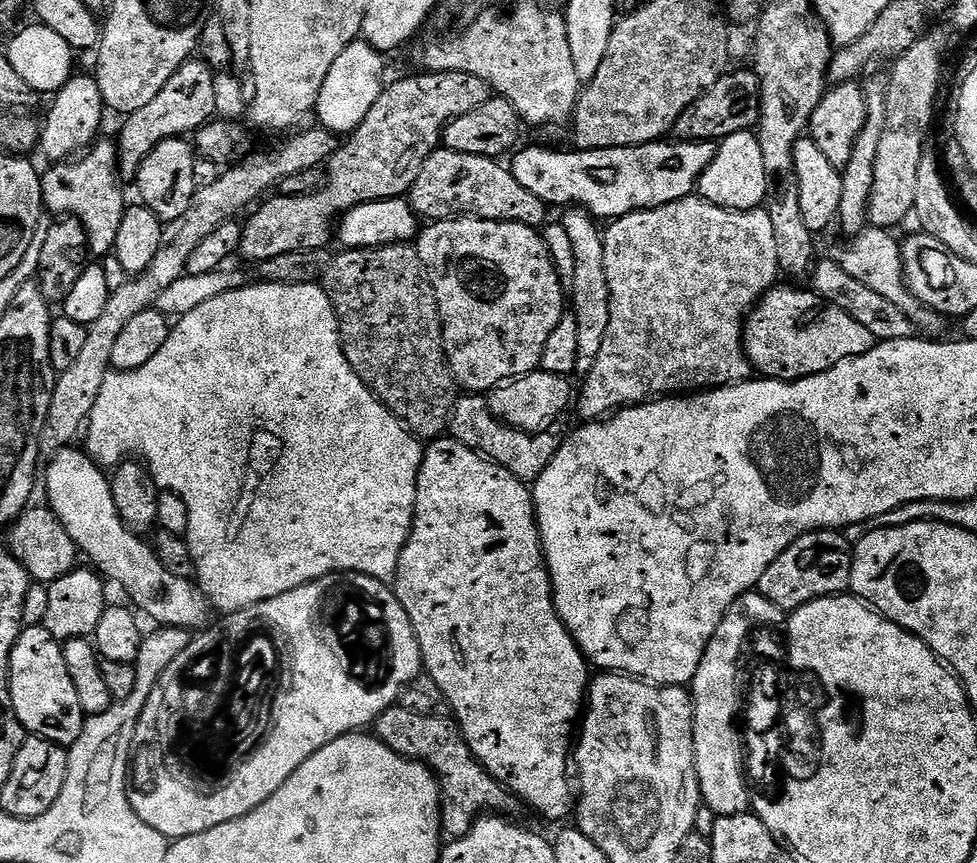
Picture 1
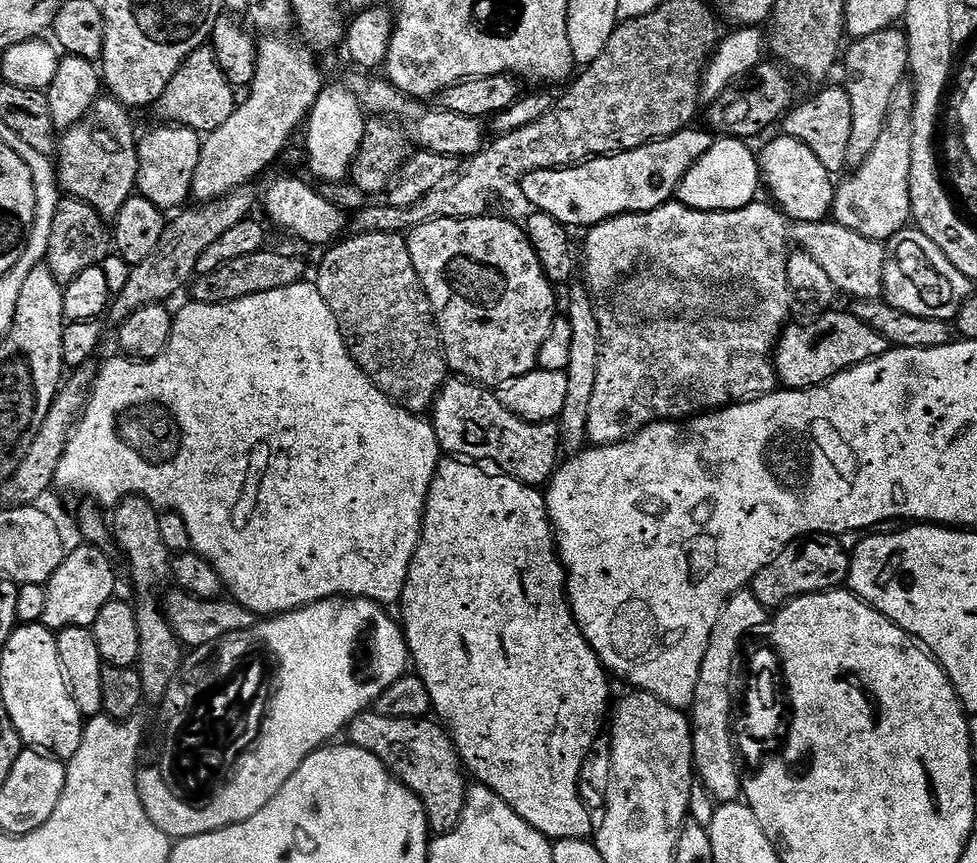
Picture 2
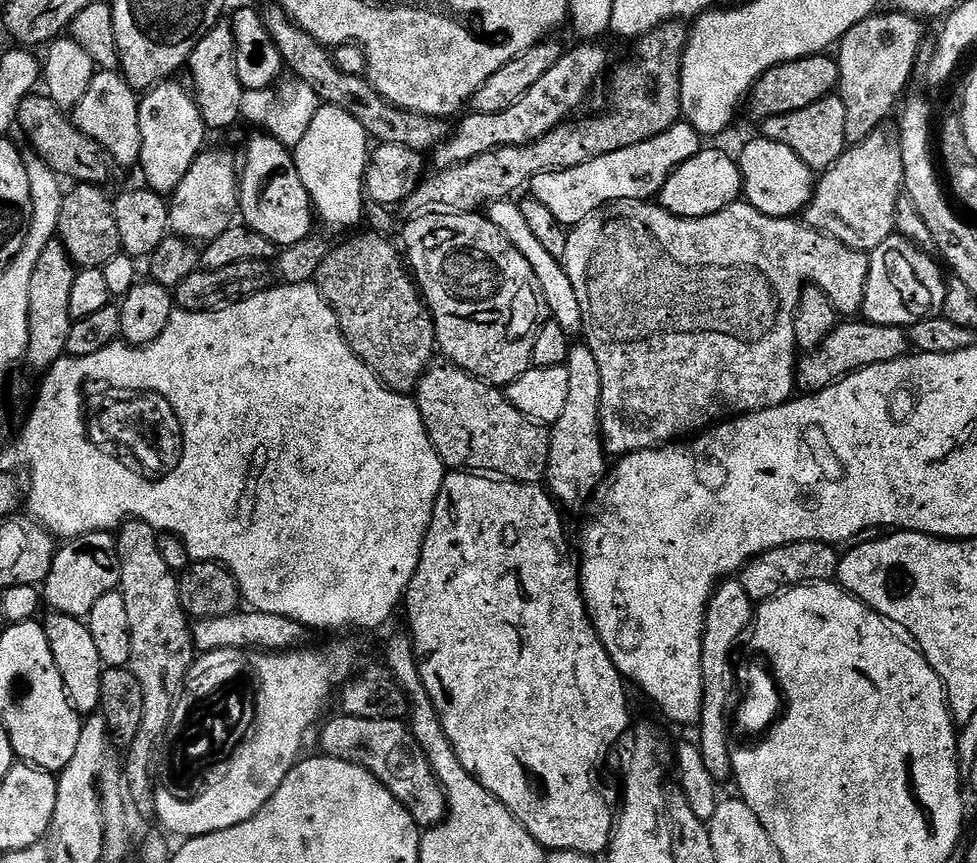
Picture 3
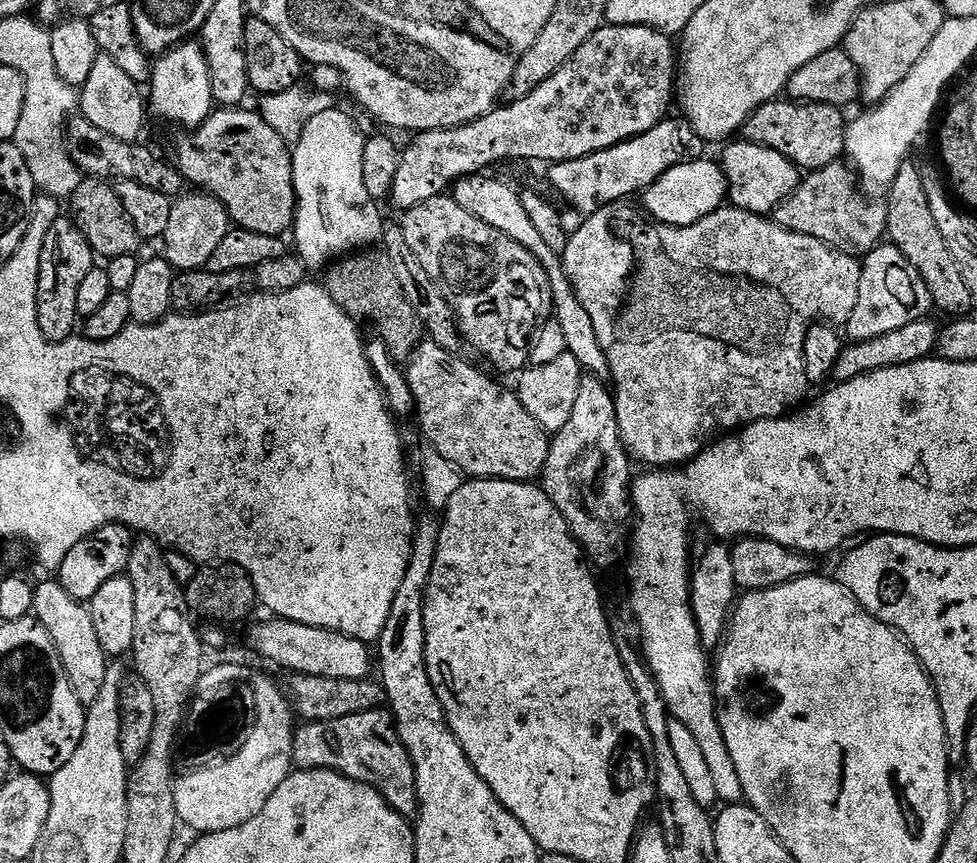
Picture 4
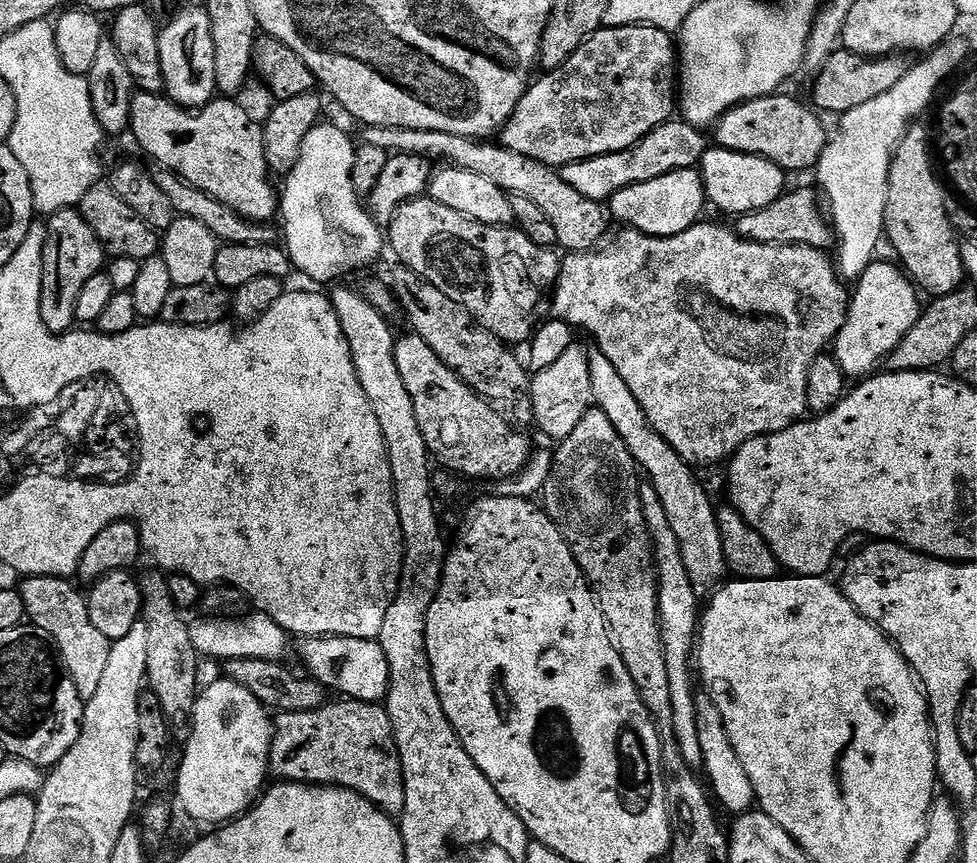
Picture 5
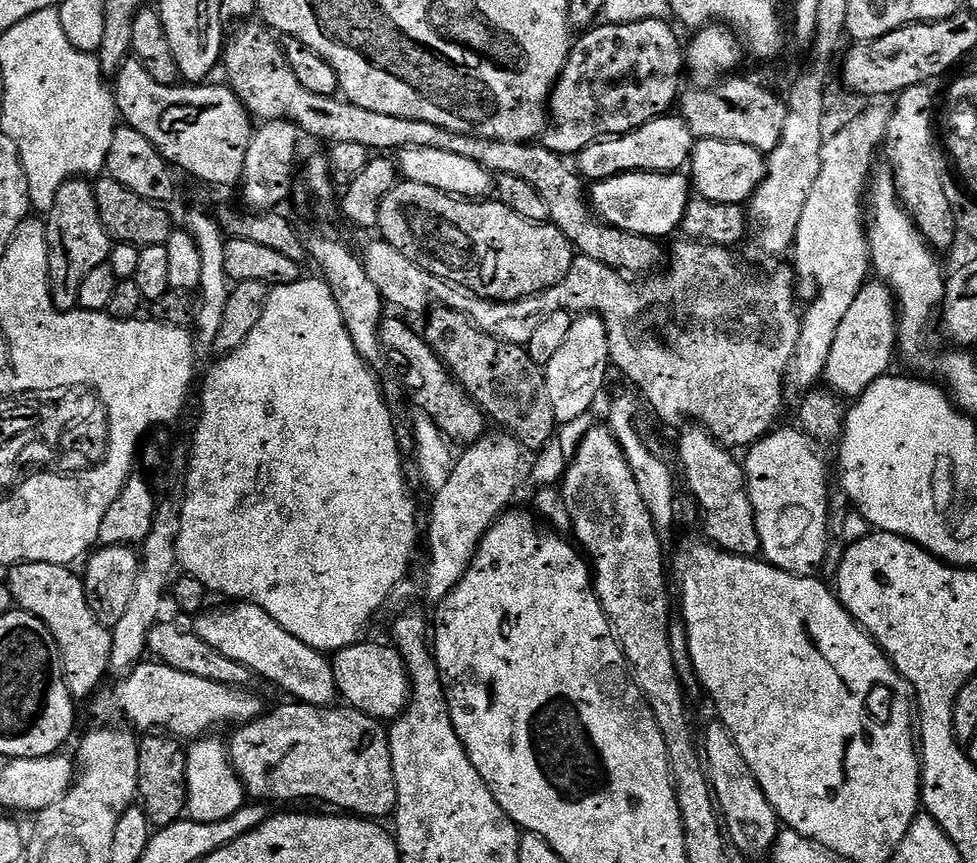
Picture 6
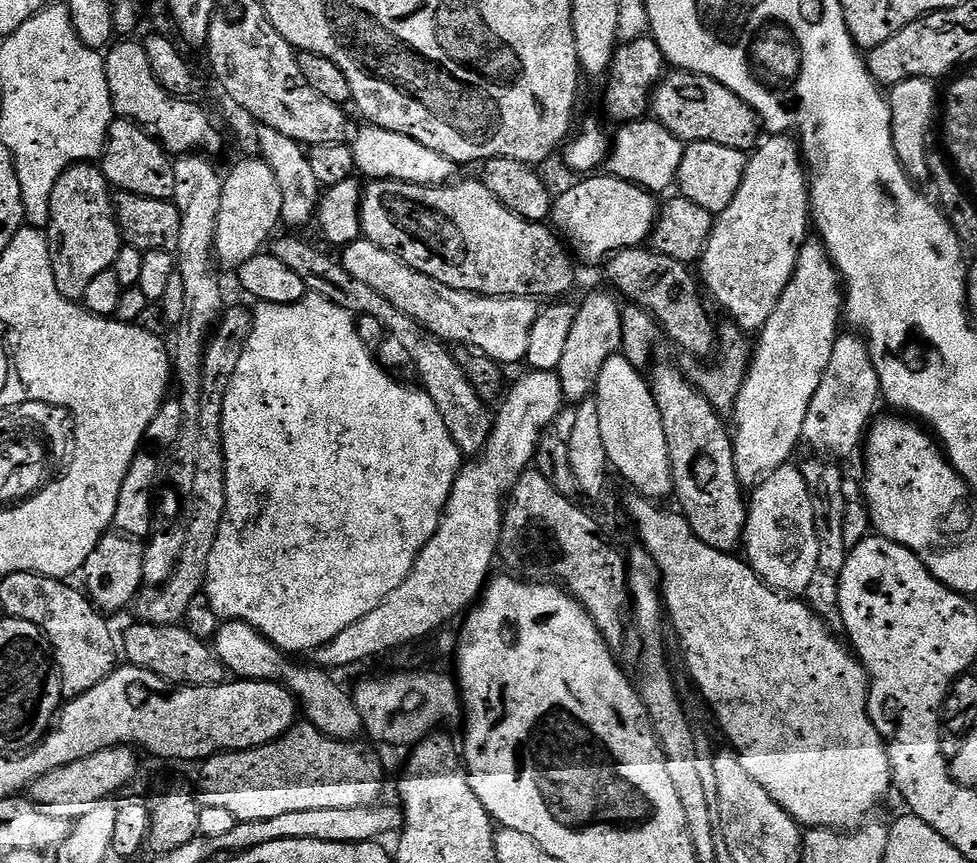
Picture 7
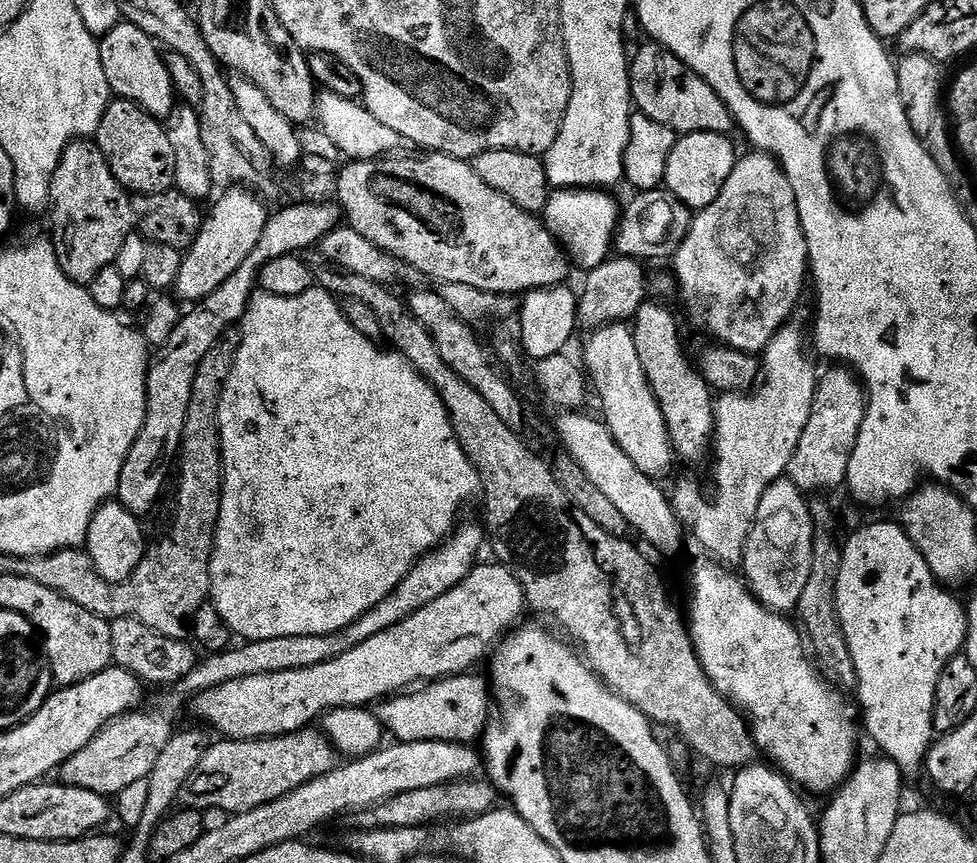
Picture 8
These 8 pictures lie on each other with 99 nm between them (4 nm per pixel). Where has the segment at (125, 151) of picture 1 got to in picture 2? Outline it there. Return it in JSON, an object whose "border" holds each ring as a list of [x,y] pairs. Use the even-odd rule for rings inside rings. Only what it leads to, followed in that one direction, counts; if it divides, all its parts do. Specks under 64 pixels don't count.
{"border":[[[205,46],[194,50],[186,62],[170,78],[170,86],[162,90],[162,98],[156,101],[154,112],[161,116],[161,121],[177,126],[187,126],[201,134],[218,130],[229,121],[236,110],[236,89],[232,87],[226,74],[222,74],[222,66],[218,66],[218,58],[211,47]]]}

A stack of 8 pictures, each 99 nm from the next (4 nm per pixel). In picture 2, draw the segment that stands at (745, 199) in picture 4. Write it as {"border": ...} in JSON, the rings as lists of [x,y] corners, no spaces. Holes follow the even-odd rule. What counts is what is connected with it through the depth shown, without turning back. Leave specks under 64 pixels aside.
{"border":[[[783,134],[777,136],[777,140],[770,141],[765,146],[764,153],[761,151],[758,156],[762,180],[766,188],[772,191],[771,199],[775,207],[798,224],[827,221],[836,197],[833,173],[828,172],[822,162],[818,162],[818,157],[810,151],[810,146],[802,146],[798,138]]]}

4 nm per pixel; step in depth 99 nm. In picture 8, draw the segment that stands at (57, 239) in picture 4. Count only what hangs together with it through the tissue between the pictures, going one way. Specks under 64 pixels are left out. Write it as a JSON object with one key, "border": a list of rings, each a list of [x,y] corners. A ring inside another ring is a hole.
{"border":[[[92,142],[69,144],[58,162],[57,169],[54,170],[52,184],[49,185],[48,190],[48,204],[50,213],[52,212],[50,239],[56,251],[60,269],[64,271],[66,278],[70,278],[75,284],[87,286],[94,278],[98,278],[102,270],[115,265],[118,250],[122,250],[122,242],[126,242],[126,238],[133,235],[136,212],[132,209],[132,196],[114,178],[106,158]]]}

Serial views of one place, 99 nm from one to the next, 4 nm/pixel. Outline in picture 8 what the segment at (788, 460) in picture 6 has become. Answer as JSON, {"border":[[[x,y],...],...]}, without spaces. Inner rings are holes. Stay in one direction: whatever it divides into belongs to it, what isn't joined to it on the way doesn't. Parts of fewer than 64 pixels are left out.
{"border":[[[781,478],[768,488],[762,496],[759,512],[756,515],[754,526],[750,530],[748,545],[744,551],[742,561],[743,579],[752,590],[753,596],[766,608],[774,612],[788,614],[795,609],[798,598],[802,598],[802,590],[810,578],[810,566],[814,554],[814,525],[810,518],[808,500],[805,493],[801,492],[791,480]]]}

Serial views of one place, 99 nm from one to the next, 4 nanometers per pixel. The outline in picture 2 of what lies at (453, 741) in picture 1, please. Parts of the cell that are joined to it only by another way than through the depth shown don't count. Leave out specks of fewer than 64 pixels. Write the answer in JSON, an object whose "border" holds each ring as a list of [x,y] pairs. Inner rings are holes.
{"border":[[[369,710],[353,718],[346,729],[346,740],[362,750],[370,750],[374,758],[382,761],[389,772],[420,799],[426,810],[428,827],[436,836],[454,831],[468,797],[469,785],[464,784],[465,769],[443,724],[432,718],[379,716]]]}

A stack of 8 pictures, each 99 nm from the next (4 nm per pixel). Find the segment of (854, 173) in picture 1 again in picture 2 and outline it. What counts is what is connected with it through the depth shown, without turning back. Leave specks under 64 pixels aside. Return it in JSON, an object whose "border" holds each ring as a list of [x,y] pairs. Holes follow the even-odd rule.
{"border":[[[893,26],[886,30],[878,30],[876,34],[866,34],[857,36],[851,41],[852,45],[847,45],[842,56],[842,68],[844,64],[844,80],[842,86],[846,94],[850,94],[850,110],[854,113],[854,122],[850,129],[850,143],[846,149],[846,162],[848,168],[855,170],[870,158],[870,153],[874,151],[874,146],[878,143],[878,138],[882,134],[882,126],[886,126],[886,114],[890,114],[890,98],[898,86],[905,83],[909,75],[908,66],[908,36],[899,27]]]}

